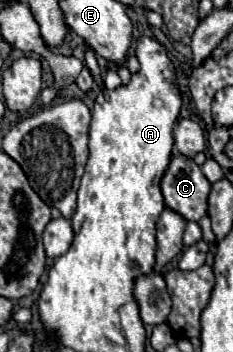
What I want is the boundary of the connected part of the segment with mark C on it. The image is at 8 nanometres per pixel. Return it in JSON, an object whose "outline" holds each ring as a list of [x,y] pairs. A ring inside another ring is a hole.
{"outline":[[[175,151],[161,179],[165,205],[179,213],[185,221],[199,221],[207,215],[209,189],[211,183],[201,173],[199,165]]]}

